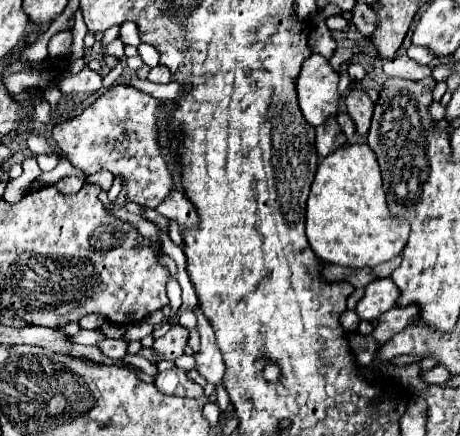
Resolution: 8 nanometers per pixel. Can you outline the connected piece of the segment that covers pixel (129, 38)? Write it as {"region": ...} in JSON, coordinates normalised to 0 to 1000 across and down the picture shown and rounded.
{"region":[[[270,48],[270,53],[261,57],[261,89],[265,89],[274,103],[300,108],[300,103],[304,103],[304,85],[300,85],[300,62],[296,62],[296,53]]]}

